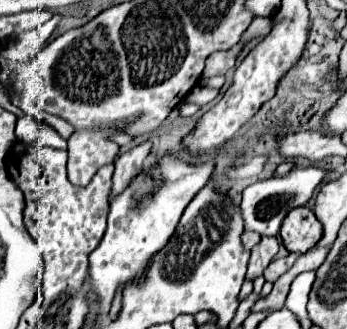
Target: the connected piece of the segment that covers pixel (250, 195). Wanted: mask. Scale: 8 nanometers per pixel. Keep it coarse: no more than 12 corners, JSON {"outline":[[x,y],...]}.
{"outline":[[322,165],[294,167],[246,187],[244,227],[278,235],[288,211],[328,181]]}

